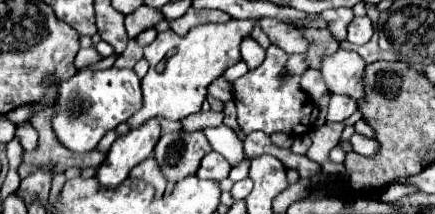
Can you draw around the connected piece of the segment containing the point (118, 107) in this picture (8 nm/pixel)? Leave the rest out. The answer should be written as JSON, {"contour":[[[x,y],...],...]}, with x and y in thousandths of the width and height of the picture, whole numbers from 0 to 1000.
{"contour":[[[251,313],[241,332],[209,332],[209,322],[182,322],[163,369],[145,379],[145,397],[136,397],[136,472],[126,491],[126,565],[122,565],[122,603],[136,640],[136,659],[172,715],[200,715],[214,706],[223,687],[223,668],[232,659],[232,640],[264,603],[274,575],[292,565],[310,519],[320,519],[324,491],[324,369],[310,350],[306,322],[274,322],[274,313]]]}

